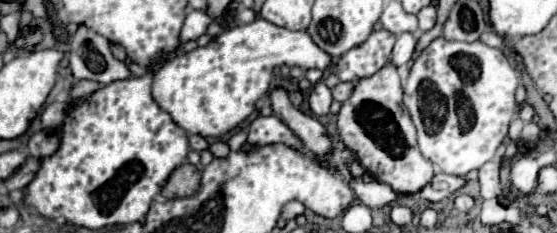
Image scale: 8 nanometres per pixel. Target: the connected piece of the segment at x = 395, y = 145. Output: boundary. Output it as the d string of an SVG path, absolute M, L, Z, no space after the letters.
M387 64L377 74L357 82L351 98L341 104L337 128L341 140L357 156L359 164L379 182L389 184L401 194L417 192L435 174L433 164L419 152L415 126L403 104L403 90L393 64Z

